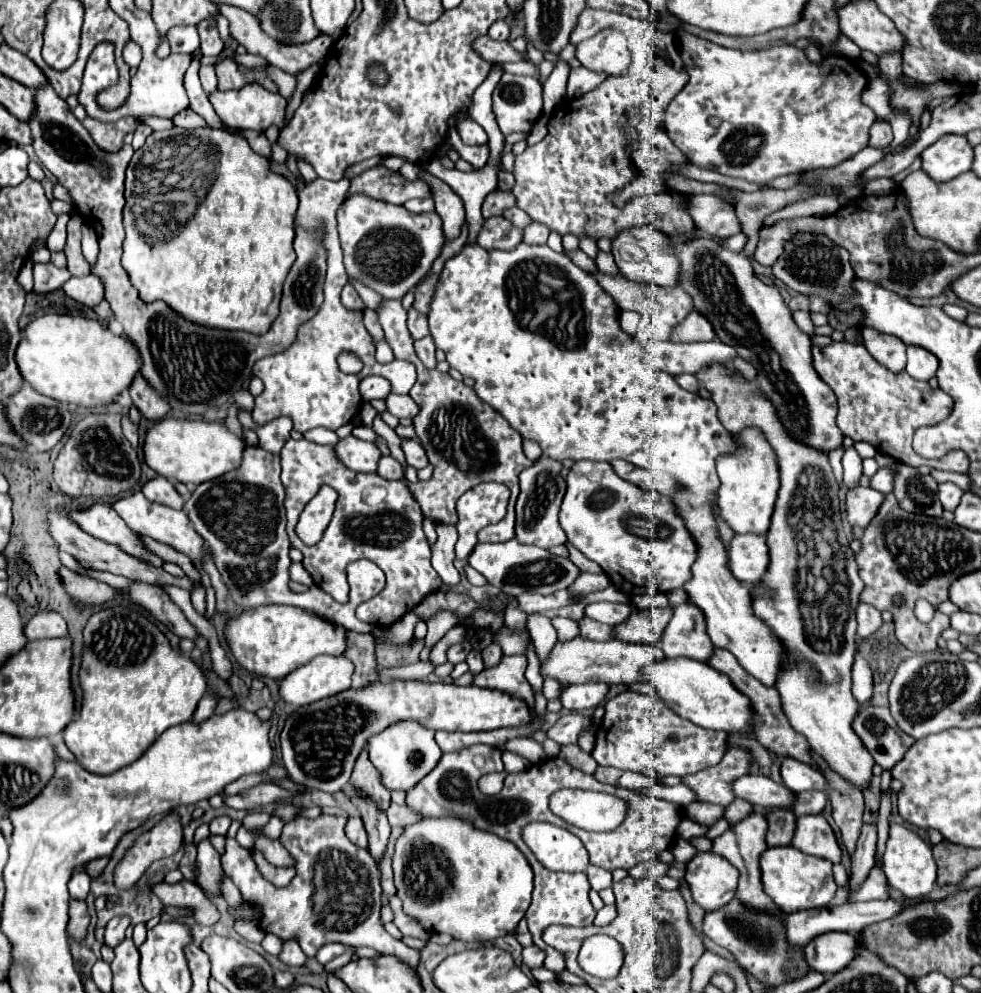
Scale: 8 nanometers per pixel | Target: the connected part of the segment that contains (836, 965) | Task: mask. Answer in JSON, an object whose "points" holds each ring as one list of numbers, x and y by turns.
{"points":[[823,933,805,945,805,961,813,971,833,975,833,973,845,969,853,961,855,947,857,947,857,939,851,933]]}

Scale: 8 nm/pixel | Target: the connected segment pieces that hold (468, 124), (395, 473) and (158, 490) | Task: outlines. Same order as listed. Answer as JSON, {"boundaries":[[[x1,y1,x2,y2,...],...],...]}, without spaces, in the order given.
{"boundaries":[[[465,117,459,121,457,125,457,133,461,137,461,141,465,145,479,145,483,141,487,141,487,133,483,131,483,127,479,123,475,123,471,117]],[[383,443,383,457,379,461,377,473,385,479,403,479,403,465,389,455,389,449,385,447,385,443]],[[157,477,149,483,145,483,141,491,153,503,161,503,161,505,167,505,167,507,173,507,173,509,183,507,183,497,177,493,175,485,165,477]]]}

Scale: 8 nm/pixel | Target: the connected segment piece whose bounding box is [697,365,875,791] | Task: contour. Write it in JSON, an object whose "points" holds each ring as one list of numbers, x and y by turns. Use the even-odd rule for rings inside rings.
{"points":[[711,365,703,369,703,373,697,373,699,383,713,393,713,401,719,409,719,421,729,433,737,433,743,427,759,427,771,447,777,453,779,473,781,473,781,487,779,497,775,503,775,513,771,517,771,527,767,531,767,547,769,547,769,569,765,577,761,579,759,595,753,599,755,613,775,631,775,635,785,643,785,647,791,653,791,663,779,673,777,679,777,691,781,695,783,711,789,717,793,729,807,737,811,749,825,759,825,763,841,775,845,781,849,781,859,791,869,789,873,779,873,757,865,749,865,745,855,735,851,723,857,715,859,703,855,701,851,693,851,665,853,655,857,649,857,621,855,611,859,605,859,595,863,591,863,581,857,575,857,563,855,553,849,547,849,541,843,533,841,519,839,519,839,487,835,483,831,465,827,455,799,445,795,439,791,439,789,433,785,433,783,425,779,425,779,417,775,417,775,409,771,409,771,401,763,397,763,391,755,381,731,381,727,377,729,369,723,365],[765,589,773,589,775,595,769,597]]}

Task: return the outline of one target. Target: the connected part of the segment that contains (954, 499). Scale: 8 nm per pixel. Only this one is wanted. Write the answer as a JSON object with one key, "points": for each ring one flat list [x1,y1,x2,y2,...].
{"points":[[941,483,939,485,939,499,947,511,953,511,959,505,959,499,963,495,963,489,955,483]]}

